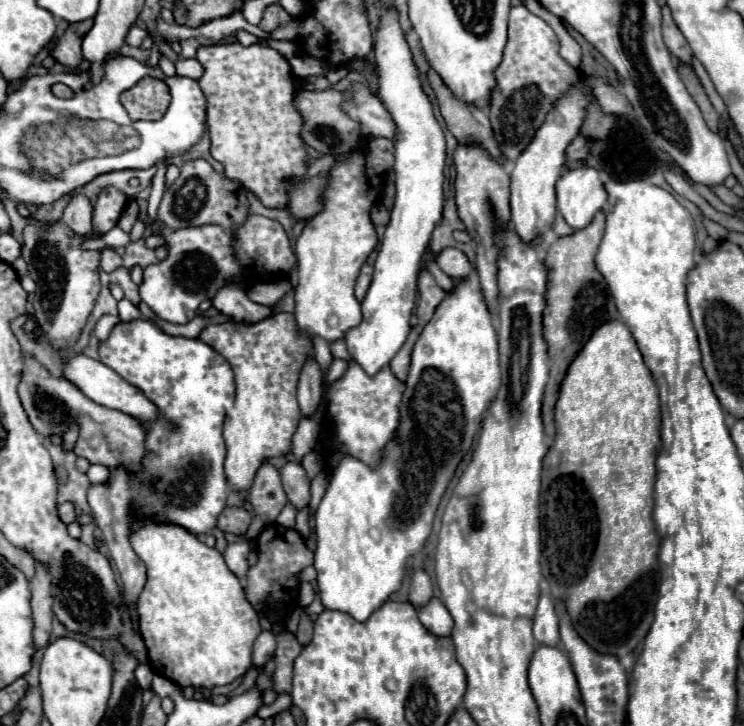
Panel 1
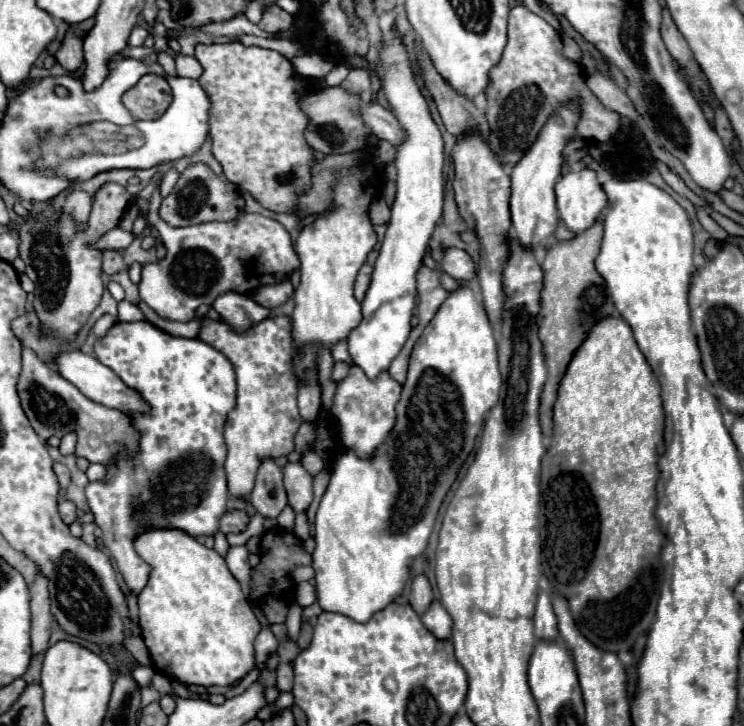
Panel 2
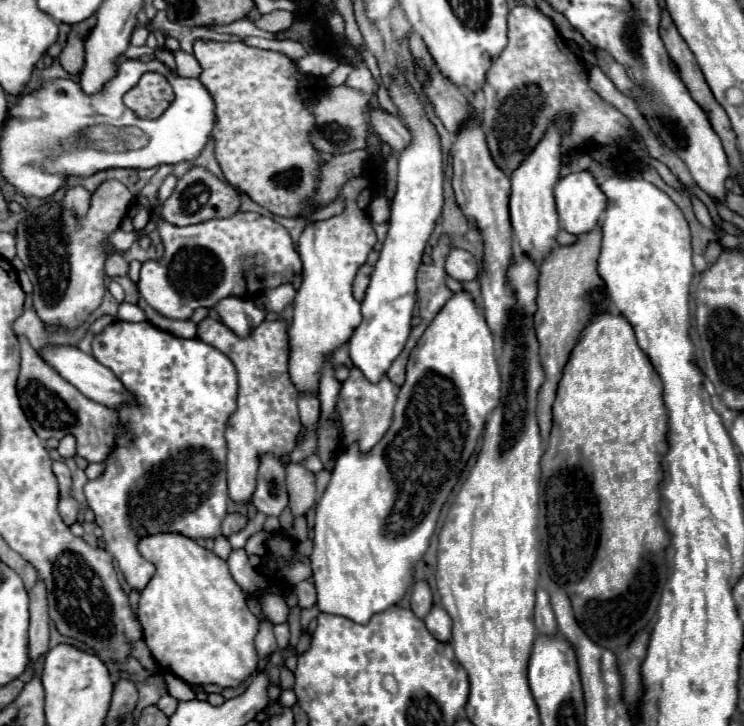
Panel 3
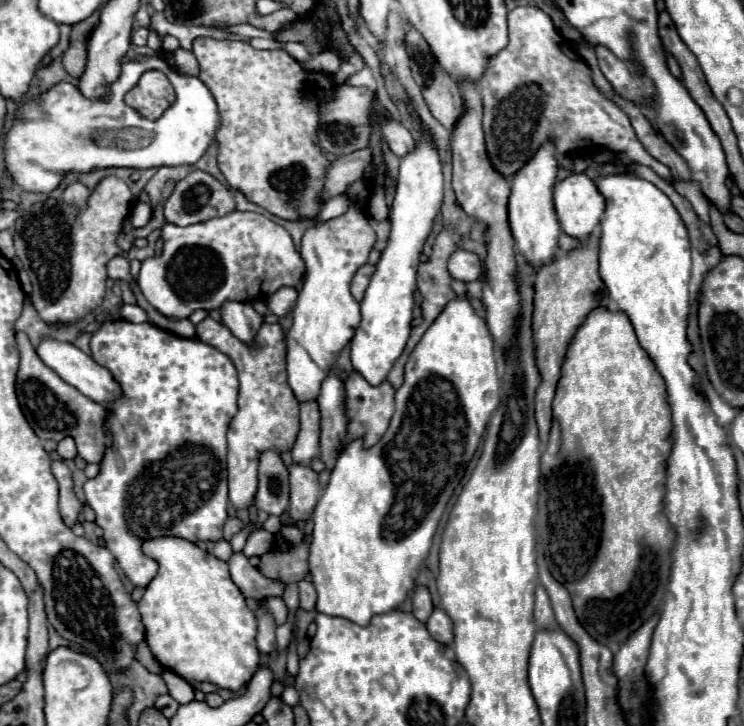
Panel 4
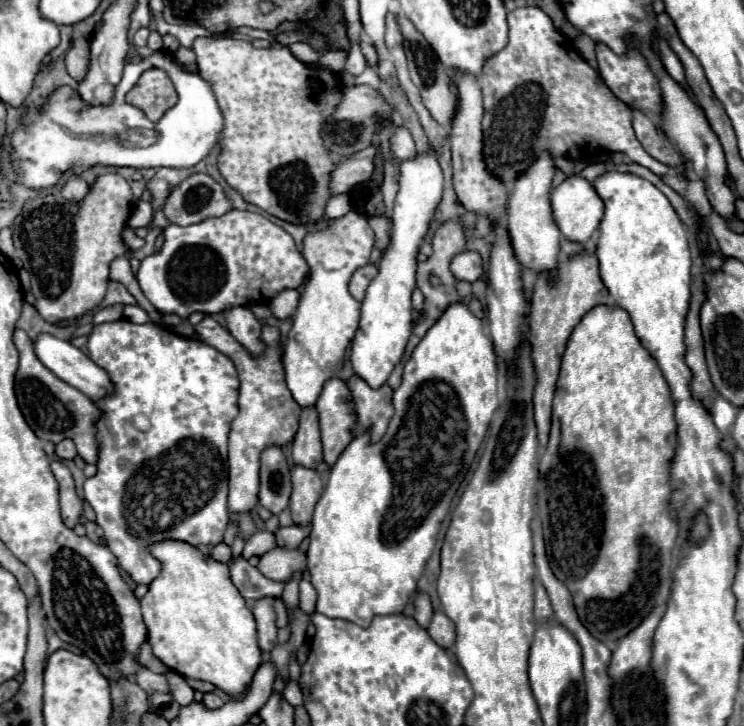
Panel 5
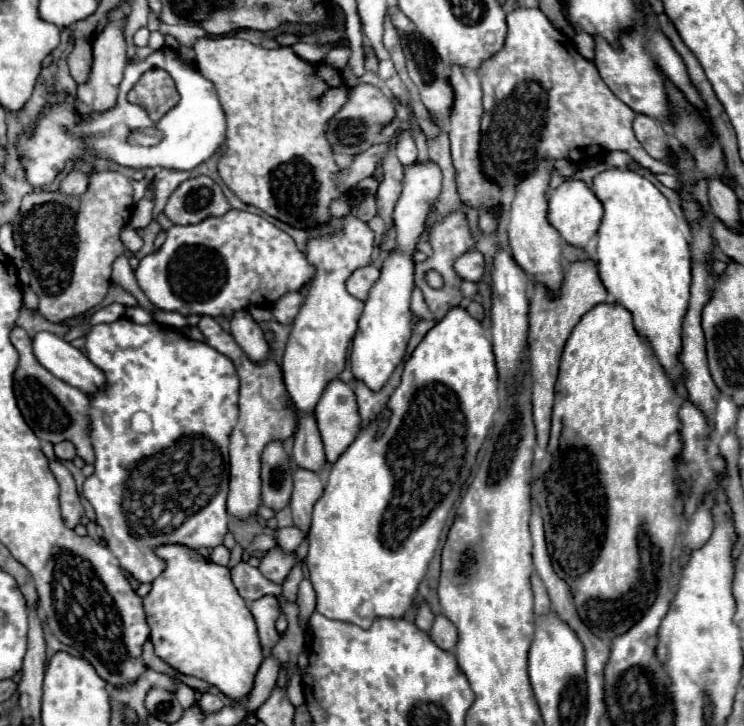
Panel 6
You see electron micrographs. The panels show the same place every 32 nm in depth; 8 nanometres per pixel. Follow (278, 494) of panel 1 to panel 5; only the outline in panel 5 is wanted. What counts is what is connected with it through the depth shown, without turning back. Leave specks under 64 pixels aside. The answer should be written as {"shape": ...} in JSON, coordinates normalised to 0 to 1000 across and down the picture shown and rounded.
{"shape":[[[360,614],[352,623],[349,645],[349,697],[360,700],[366,708],[379,705],[387,697],[392,678],[390,642],[376,614]]]}

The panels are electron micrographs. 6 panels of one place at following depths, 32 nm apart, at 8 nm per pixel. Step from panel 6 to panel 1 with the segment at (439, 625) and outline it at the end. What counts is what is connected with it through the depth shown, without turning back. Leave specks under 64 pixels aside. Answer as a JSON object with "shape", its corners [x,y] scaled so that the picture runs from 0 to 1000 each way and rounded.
{"shape":[[[581,824],[565,843],[562,843],[565,857],[583,873],[583,876],[605,876],[605,868],[610,862],[605,843],[599,835],[589,826]]]}

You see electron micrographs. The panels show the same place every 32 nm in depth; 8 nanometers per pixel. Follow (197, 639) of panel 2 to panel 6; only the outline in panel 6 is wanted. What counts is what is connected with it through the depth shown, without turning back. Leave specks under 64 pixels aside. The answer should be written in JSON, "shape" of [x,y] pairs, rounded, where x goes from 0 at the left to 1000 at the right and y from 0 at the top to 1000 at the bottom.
{"shape":[[[239,749],[215,752],[210,763],[223,771],[223,785],[204,802],[202,818],[194,824],[194,840],[204,865],[202,882],[210,901],[245,928],[290,945],[315,967],[333,961],[355,901],[344,857],[317,815],[309,785]]]}

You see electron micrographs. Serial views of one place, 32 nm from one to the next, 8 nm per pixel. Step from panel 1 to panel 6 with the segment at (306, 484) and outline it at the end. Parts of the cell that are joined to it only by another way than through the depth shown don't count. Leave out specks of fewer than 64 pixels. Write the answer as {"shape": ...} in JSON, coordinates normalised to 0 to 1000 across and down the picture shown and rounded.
{"shape":[[[398,647],[395,650],[395,678],[390,689],[395,725],[403,727],[409,736],[417,730],[417,711],[425,689],[433,683],[435,667],[433,658],[417,647]]]}

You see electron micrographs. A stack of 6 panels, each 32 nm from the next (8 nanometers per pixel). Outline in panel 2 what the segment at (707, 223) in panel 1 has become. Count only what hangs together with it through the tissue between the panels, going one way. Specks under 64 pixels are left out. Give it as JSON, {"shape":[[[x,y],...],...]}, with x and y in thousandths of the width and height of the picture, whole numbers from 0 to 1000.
{"shape":[[[935,285],[935,295],[940,306],[946,315],[950,317],[958,329],[972,333],[977,326],[978,321],[969,314],[945,288]]]}

